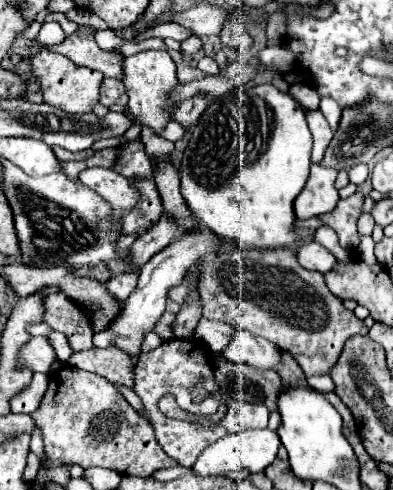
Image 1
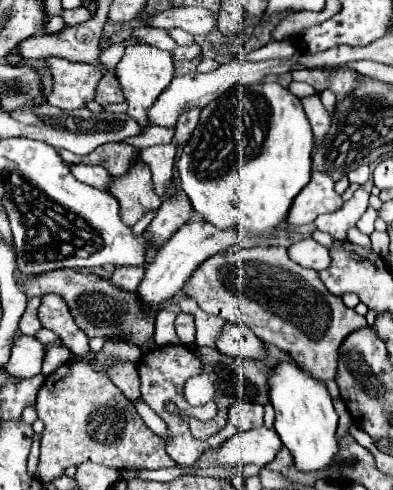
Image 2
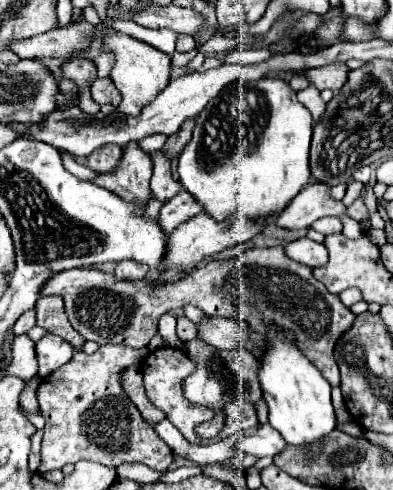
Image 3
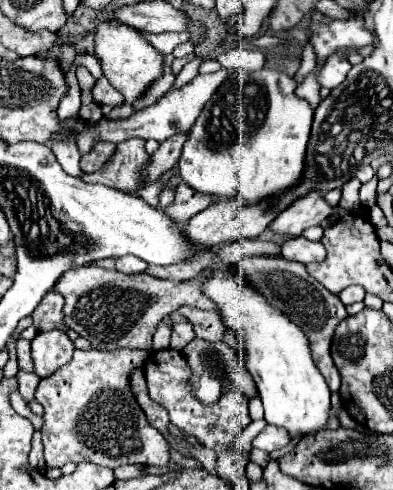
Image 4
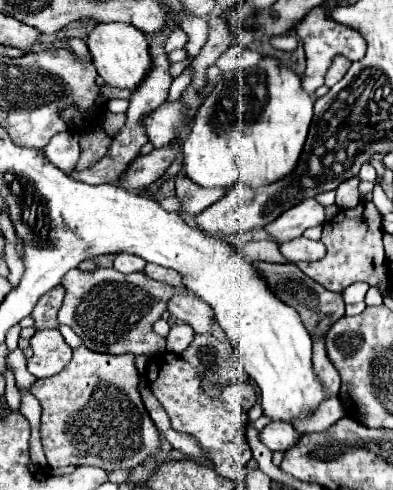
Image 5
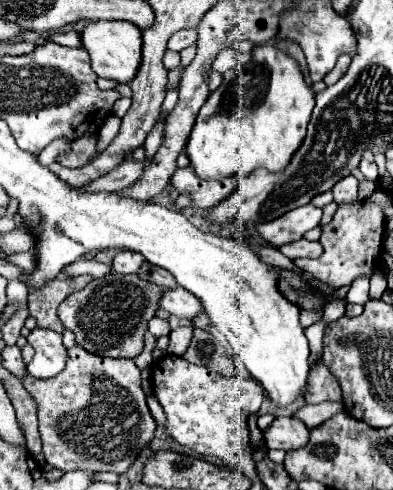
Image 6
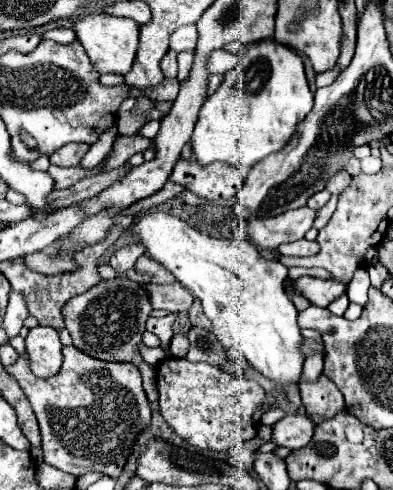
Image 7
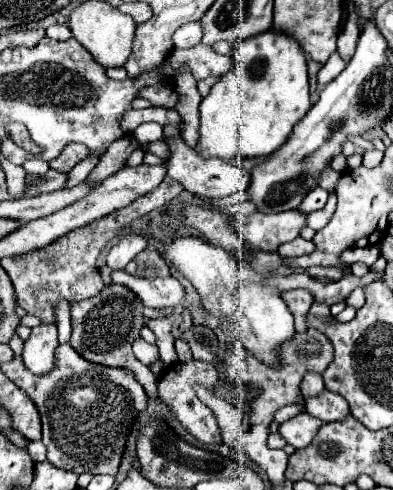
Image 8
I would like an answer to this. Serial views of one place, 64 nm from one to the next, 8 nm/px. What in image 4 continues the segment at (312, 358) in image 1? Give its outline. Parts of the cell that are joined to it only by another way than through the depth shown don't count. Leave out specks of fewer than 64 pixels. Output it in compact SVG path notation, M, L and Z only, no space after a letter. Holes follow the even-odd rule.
M248 256L238 264L238 270L248 280L248 284L262 294L270 306L286 314L296 326L302 328L310 342L312 360L320 368L322 376L328 380L328 386L332 392L340 390L340 374L338 368L332 362L330 356L330 344L334 330L342 320L348 318L348 312L340 298L332 292L328 292L318 280L312 280L312 276L306 272L306 266L300 262L290 262L284 256ZM80 266L80 268L72 268L68 272L64 272L64 276L60 276L60 280L54 284L54 290L58 294L64 296L66 304L64 304L64 320L66 324L78 332L82 338L86 338L92 348L100 348L100 350L116 350L116 348L144 348L150 350L152 346L152 336L158 328L158 324L162 322L162 318L170 312L174 312L180 306L194 306L200 310L214 310L220 312L220 308L216 306L214 300L210 300L204 292L202 292L202 284L206 282L206 276L210 276L208 272L200 272L198 278L194 280L186 280L186 282L172 282L172 280L162 280L162 278L154 278L150 274L136 274L136 276L124 276L116 270L104 270L98 266Z

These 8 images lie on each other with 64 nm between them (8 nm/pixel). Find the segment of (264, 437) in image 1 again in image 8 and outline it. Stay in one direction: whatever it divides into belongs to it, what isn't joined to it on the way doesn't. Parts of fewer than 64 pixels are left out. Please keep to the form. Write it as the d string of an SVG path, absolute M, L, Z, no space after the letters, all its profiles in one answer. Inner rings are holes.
M306 412L286 420L280 424L278 434L286 440L286 444L292 444L294 448L304 448L312 442L312 438L316 436L318 428L320 428L320 420L308 416Z

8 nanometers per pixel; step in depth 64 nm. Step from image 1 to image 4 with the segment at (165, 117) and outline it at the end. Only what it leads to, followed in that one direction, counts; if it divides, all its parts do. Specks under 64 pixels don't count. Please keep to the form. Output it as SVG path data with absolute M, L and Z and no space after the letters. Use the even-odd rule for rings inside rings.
M100 24L96 28L96 56L102 64L104 76L110 80L110 84L124 94L124 104L118 108L112 108L108 118L128 118L134 114L134 102L148 92L148 88L164 76L164 56L156 52L134 28L130 26L108 26Z

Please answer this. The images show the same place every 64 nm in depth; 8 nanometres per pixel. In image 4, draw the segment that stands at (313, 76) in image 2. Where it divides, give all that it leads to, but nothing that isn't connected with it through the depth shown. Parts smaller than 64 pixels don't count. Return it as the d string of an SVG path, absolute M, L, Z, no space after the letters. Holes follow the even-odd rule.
M334 54L334 66L322 66L322 70L318 72L318 84L324 86L324 88L336 88L344 82L348 70L350 70L350 62L344 58L344 56L338 56Z

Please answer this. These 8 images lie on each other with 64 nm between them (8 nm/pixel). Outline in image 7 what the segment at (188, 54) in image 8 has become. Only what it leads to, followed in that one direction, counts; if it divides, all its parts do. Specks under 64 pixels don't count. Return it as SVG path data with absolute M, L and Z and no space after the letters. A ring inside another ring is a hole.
M216 50L208 58L208 72L214 74L226 74L230 68L238 64L238 54L232 54L228 50Z

